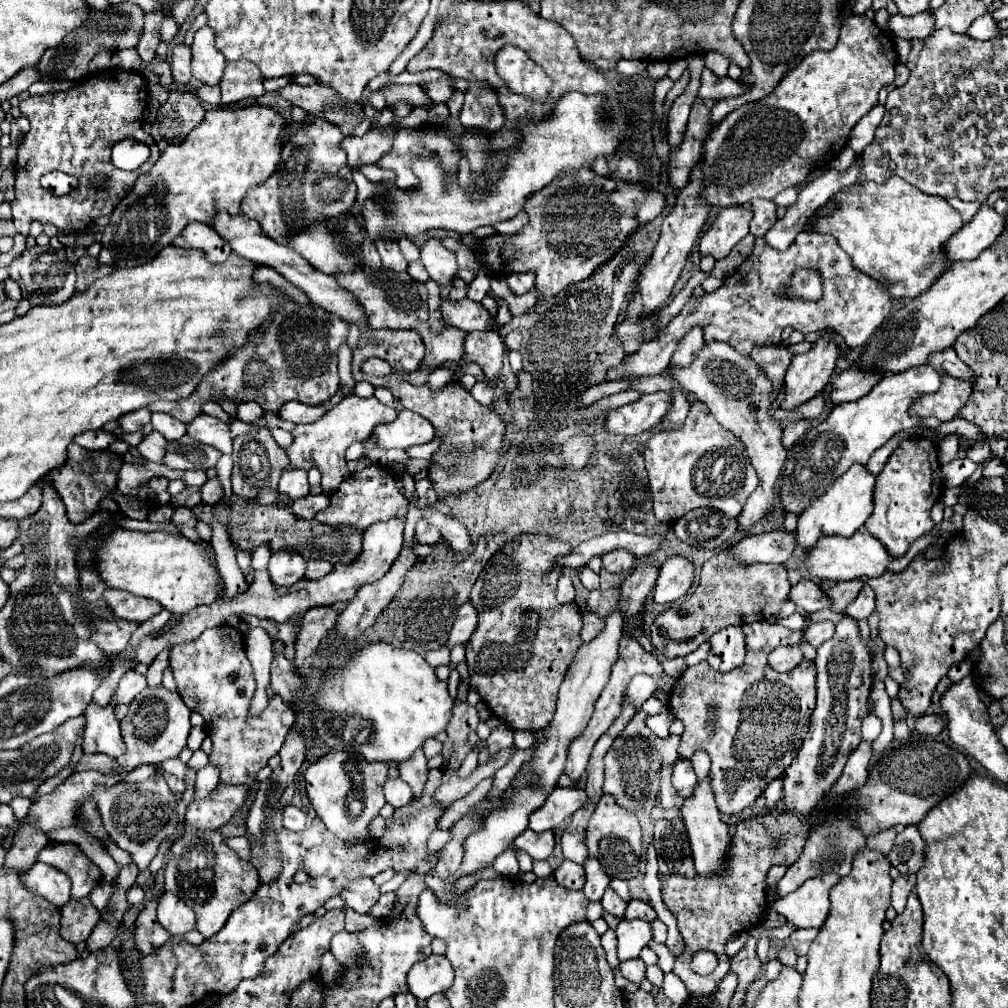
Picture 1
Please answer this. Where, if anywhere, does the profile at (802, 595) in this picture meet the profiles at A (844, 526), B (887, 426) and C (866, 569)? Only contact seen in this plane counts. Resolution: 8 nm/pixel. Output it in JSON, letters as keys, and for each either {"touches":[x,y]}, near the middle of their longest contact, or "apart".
{"A":"apart","B":"apart","C":{"touches":[812,578]}}

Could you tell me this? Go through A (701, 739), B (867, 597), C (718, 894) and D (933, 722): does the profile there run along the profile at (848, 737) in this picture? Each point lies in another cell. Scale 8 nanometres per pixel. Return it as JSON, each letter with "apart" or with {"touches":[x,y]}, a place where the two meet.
{"A":{"touches":[809,719]},"B":{"touches":[851,617]},"C":{"touches":[797,815]},"D":"apart"}

